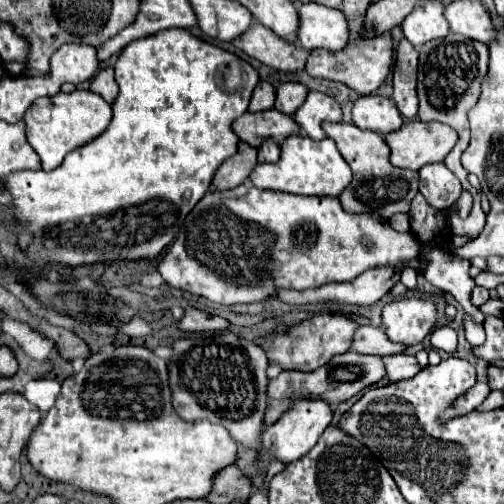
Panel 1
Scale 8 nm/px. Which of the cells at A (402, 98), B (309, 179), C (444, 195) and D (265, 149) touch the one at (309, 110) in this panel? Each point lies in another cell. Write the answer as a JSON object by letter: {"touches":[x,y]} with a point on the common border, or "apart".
{"A":"apart","B":{"touches":[312,138]},"C":"apart","D":"apart"}

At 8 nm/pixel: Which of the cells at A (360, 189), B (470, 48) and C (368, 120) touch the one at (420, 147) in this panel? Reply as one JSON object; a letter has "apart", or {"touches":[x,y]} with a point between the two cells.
{"A":{"touches":[391,162]},"B":{"touches":[445,124]},"C":{"touches":[397,129]}}

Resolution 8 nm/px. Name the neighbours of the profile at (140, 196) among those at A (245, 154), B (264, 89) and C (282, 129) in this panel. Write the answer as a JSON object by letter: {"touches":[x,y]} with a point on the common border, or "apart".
{"A":{"touches":[221,164]},"B":{"touches":[251,95]},"C":{"touches":[233,129]}}

